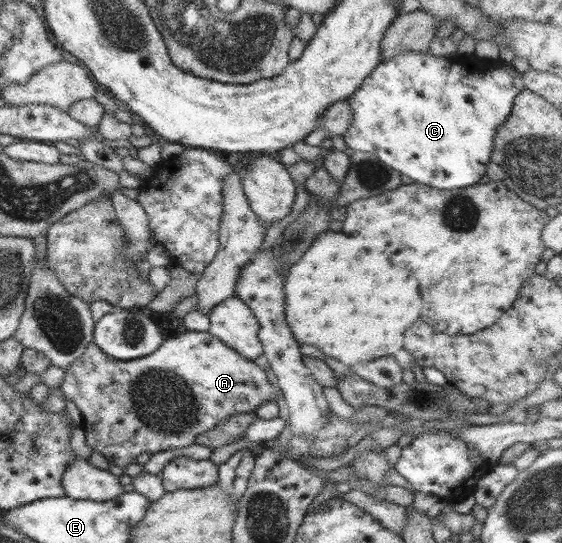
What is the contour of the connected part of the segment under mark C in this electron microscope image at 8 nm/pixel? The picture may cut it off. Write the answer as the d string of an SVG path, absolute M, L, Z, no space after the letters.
M405 51L399 53L396 57L379 63L375 70L363 80L363 84L352 94L346 98L346 103L352 110L352 119L349 128L343 135L350 152L359 150L367 152L379 157L389 168L409 176L414 182L433 186L433 188L441 188L441 190L453 190L453 188L461 189L477 184L486 174L487 165L490 163L491 153L494 147L494 138L497 129L507 122L511 114L514 100L517 95L525 89L522 74L519 72L513 75L508 69L501 68L498 63L487 63L485 67L479 68L478 73L471 73L463 70L459 60L448 59L446 56L434 56L429 52Z

